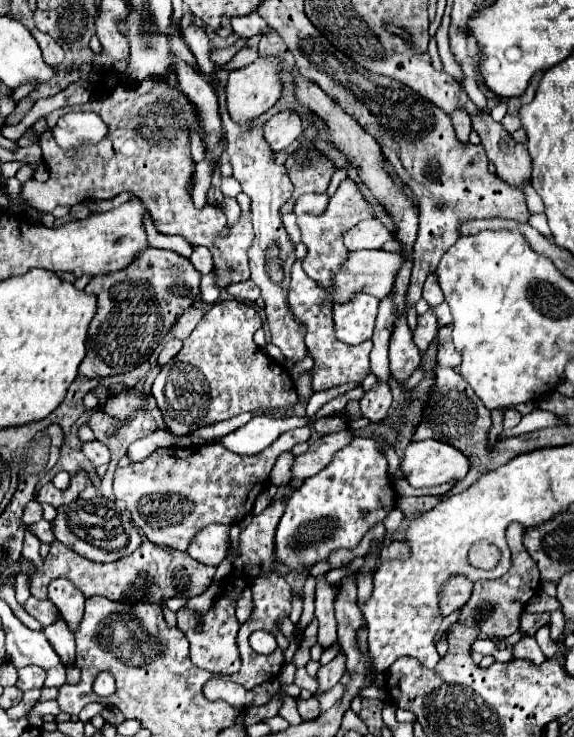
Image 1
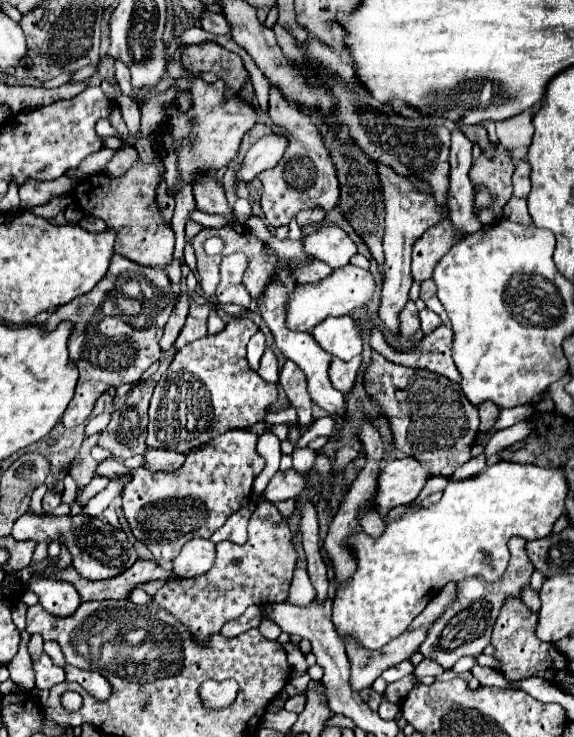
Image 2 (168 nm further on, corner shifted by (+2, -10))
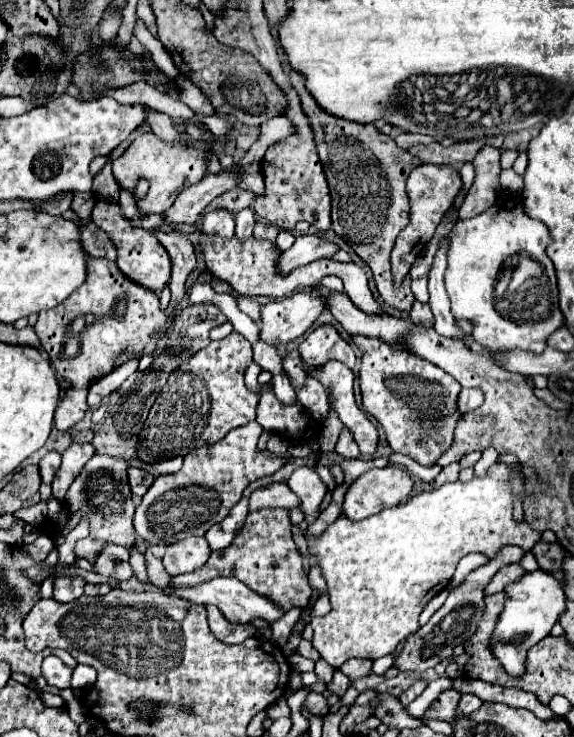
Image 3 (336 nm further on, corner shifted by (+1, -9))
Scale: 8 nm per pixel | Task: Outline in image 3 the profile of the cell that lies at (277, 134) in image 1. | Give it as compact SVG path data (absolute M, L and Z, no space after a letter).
M218 173L218 175L204 175L204 179L200 179L200 183L194 183L192 187L186 187L184 191L180 191L180 195L176 197L176 203L172 203L172 207L168 207L168 211L164 213L164 221L168 225L180 225L180 223L196 223L198 215L204 211L204 207L216 199L218 195L222 195L224 191L234 189L238 183L234 173Z

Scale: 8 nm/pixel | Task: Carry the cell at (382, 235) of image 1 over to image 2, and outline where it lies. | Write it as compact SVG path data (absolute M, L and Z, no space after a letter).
M337 226L319 228L319 232L313 232L311 236L303 238L303 244L307 254L323 260L331 268L345 266L349 258L357 254L357 244Z

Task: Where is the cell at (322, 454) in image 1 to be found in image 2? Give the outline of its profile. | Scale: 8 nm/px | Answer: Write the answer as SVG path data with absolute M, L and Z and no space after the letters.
M293 468L287 472L277 472L269 486L265 488L265 498L269 502L277 502L277 500L287 500L287 498L297 498L303 488L307 486L307 482L303 480L303 476L299 476Z

